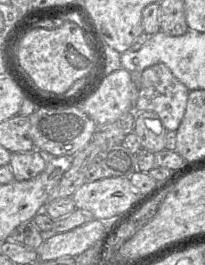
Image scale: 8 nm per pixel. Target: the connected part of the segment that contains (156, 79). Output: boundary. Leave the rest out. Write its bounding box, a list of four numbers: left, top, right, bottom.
[134,63,189,131]

